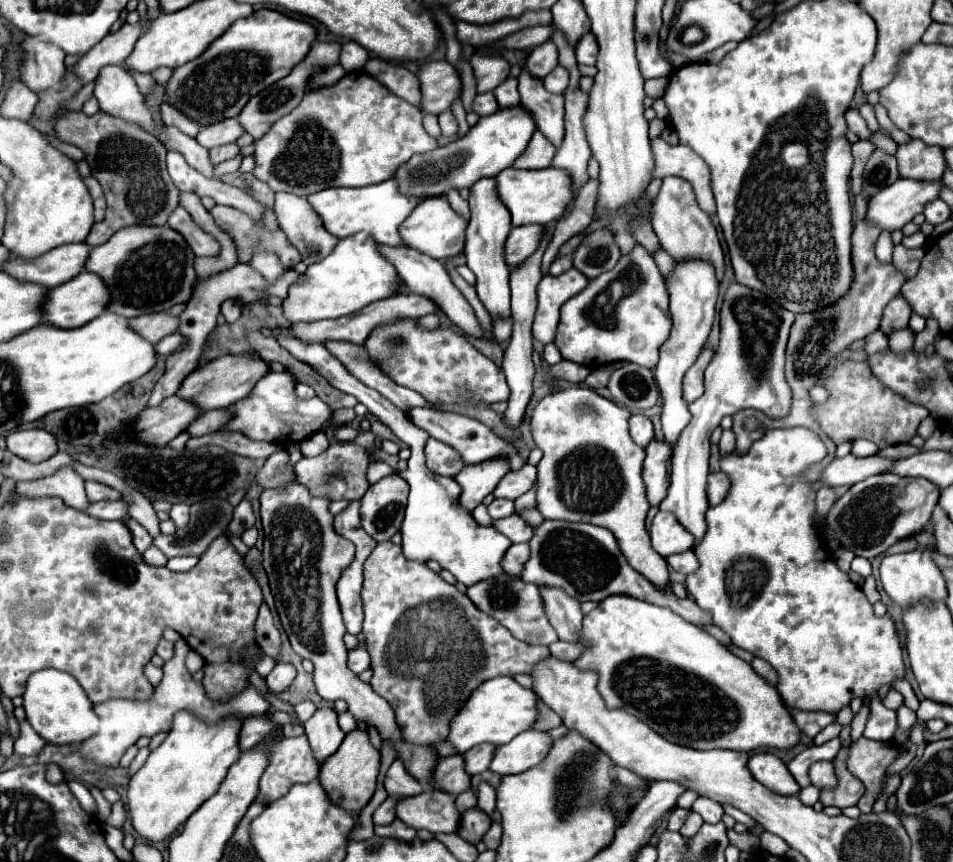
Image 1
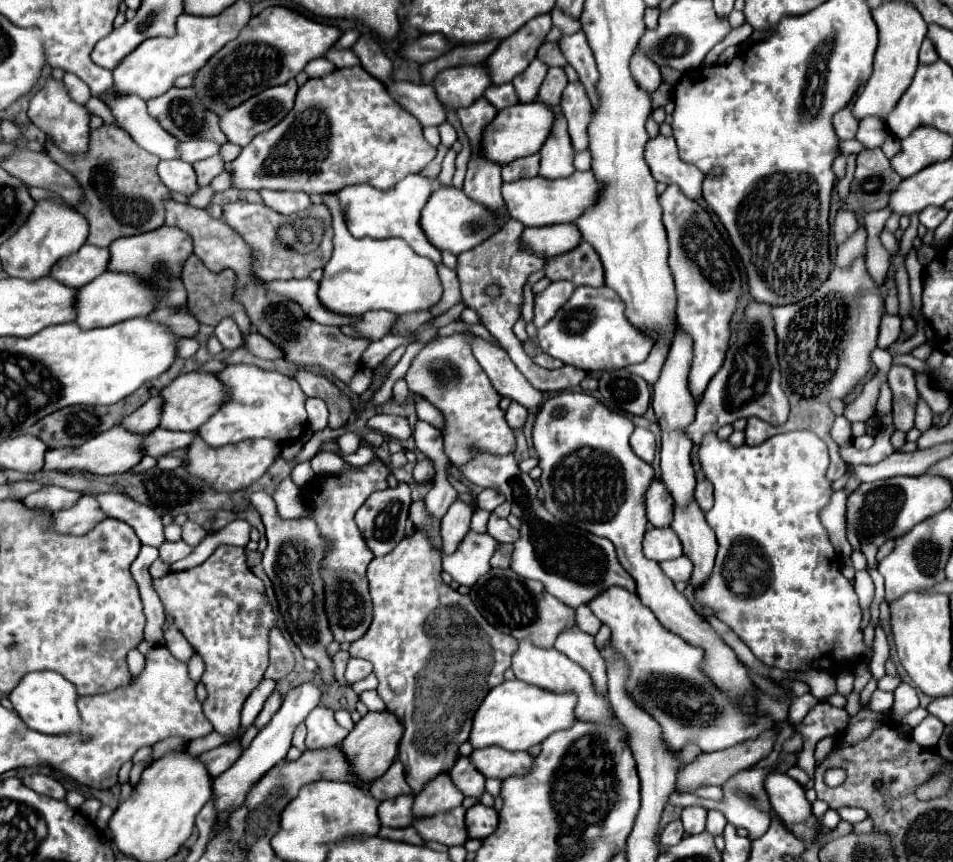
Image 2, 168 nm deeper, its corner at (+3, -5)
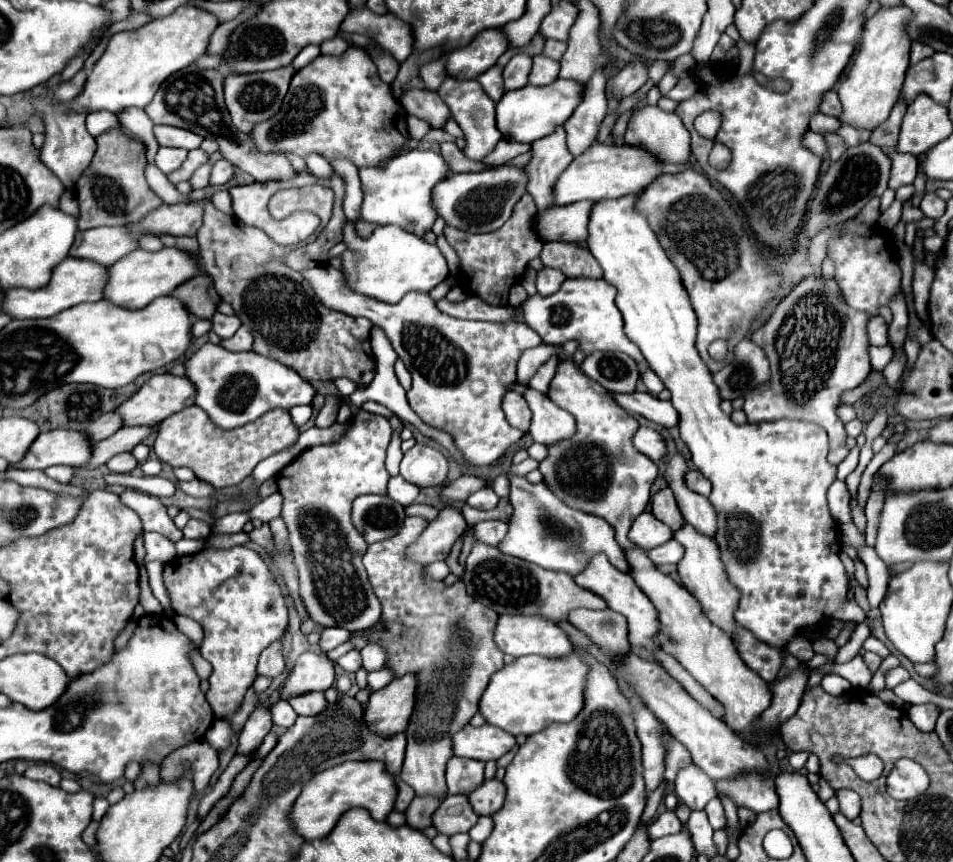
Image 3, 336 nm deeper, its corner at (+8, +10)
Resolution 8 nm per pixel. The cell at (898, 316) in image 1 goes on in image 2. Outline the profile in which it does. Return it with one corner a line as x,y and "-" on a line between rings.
884,316
880,324
880,336
878,336
878,348
888,348
890,344
896,342
900,334
900,318
898,316

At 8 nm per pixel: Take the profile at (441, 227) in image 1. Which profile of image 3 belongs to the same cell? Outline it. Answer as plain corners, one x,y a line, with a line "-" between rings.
509,165
487,169
481,173
449,173
433,189
433,209
447,225
469,233
491,233
499,229
509,217
515,203
523,197
527,177
523,169

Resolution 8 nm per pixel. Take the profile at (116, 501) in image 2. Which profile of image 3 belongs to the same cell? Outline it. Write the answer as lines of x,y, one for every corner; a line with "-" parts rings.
127,489
119,495
119,499
141,517
143,531
157,531
171,541
179,541
183,537
181,531
173,525
173,519
167,515
167,507
159,501
159,497

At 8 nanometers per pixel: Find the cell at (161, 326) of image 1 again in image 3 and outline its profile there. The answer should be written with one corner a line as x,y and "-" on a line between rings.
197,275
191,281
185,281
183,285
175,287
171,297
179,299
187,307
187,311
197,319
211,319
217,305
207,295
209,283
211,279
207,275

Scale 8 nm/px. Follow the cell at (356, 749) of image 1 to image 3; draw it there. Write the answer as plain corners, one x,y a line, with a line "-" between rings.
405,675
393,679
387,687
373,691
363,711
363,721
371,733
393,737
407,729
415,703
415,677

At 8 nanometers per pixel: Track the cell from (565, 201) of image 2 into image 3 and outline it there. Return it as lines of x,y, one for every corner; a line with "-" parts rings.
593,145
587,153
581,153
571,161
553,189
553,205
569,205
575,201
599,201
617,199
629,193
643,191
657,175
661,175
661,163
639,147
631,145

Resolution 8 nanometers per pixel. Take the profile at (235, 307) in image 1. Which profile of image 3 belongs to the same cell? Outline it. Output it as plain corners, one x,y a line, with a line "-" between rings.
215,311
211,323
213,323
213,331
215,331
221,339
229,339
229,337
241,327
239,317
235,317
235,315
223,315
223,313
219,313
219,311

